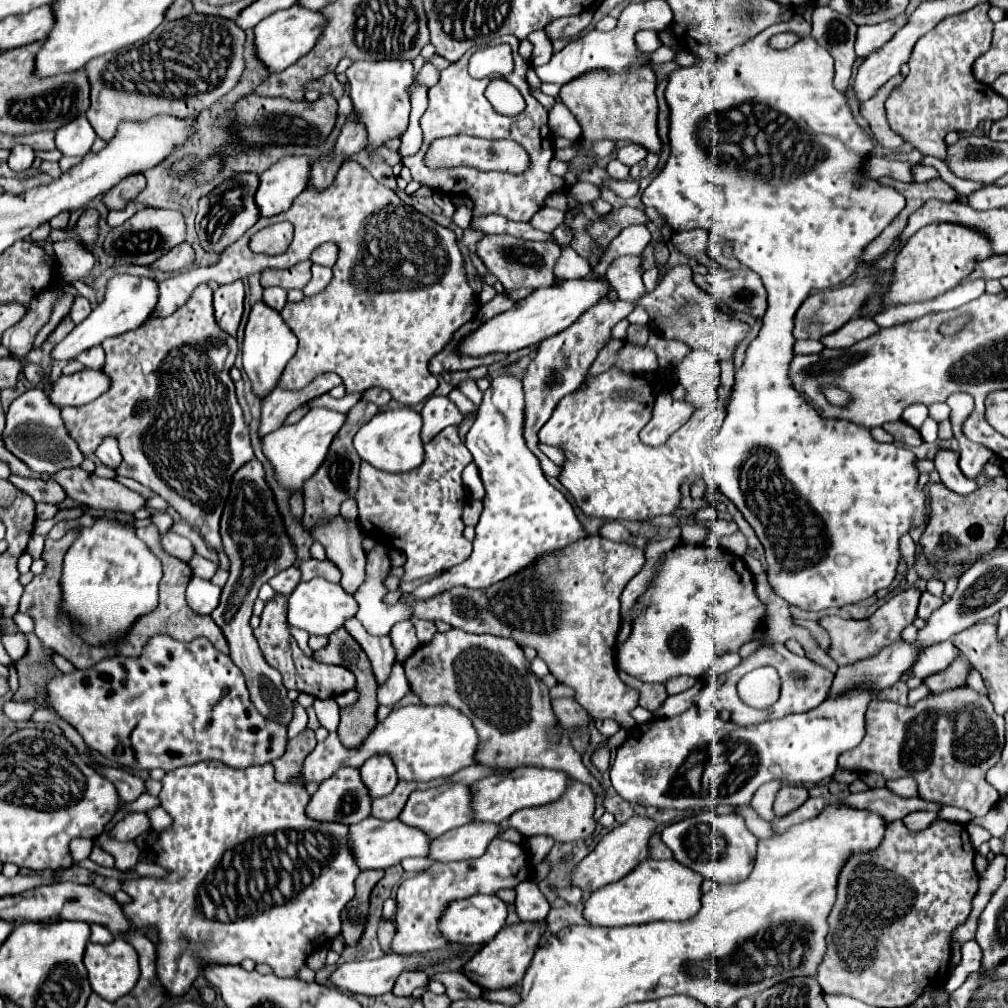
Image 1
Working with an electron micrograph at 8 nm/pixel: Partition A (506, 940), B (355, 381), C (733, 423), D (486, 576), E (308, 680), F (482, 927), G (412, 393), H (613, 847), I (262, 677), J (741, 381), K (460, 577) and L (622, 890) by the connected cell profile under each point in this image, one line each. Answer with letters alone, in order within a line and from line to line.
A
B G
C J
D K
E
F
H
I
L

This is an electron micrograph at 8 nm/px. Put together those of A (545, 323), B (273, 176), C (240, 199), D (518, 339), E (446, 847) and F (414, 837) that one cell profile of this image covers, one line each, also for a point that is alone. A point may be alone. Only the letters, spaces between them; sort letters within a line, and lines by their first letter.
A D
B
C
E
F

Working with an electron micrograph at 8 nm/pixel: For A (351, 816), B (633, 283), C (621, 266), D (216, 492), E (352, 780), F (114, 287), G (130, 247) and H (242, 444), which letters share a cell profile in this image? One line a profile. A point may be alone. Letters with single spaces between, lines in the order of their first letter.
A E
B C
D H
F
G

